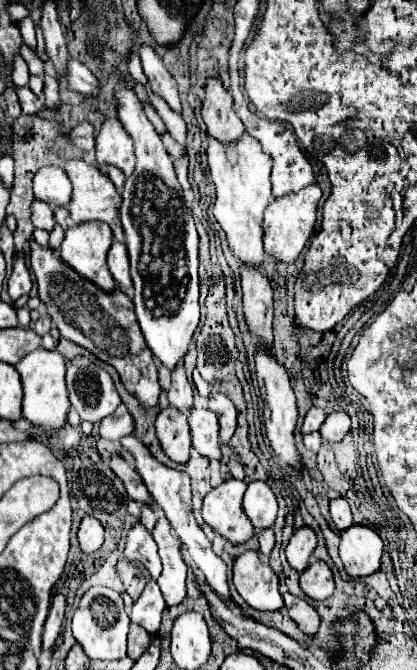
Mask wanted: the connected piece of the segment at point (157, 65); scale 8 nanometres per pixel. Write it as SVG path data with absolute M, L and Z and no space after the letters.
M142 45L140 49L140 59L142 59L142 67L146 71L146 77L150 81L150 89L154 95L162 97L168 107L176 113L182 113L182 105L180 105L180 97L178 97L178 87L174 77L166 71L164 63L160 61L160 57L154 53L152 47Z

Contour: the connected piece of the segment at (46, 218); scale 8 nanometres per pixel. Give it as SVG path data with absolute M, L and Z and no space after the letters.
M34 201L32 203L32 223L38 229L44 231L52 231L56 227L56 219L54 219L54 211L50 205L44 205L42 201Z

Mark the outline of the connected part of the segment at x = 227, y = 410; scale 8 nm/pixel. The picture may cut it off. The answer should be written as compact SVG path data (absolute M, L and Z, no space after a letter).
M210 393L208 397L208 409L218 415L220 421L220 441L228 443L228 439L236 431L236 409L234 403L224 393Z

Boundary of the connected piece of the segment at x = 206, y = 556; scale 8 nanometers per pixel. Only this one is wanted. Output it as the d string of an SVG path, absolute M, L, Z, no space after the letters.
M132 435L128 437L122 437L120 439L122 447L126 451L130 451L134 455L134 461L136 461L136 471L140 473L144 485L148 487L152 499L160 505L160 509L164 511L166 519L170 521L172 529L176 531L176 535L182 539L184 547L188 549L192 561L196 563L196 567L202 571L206 583L210 585L210 589L222 597L224 601L230 603L232 595L230 595L230 589L228 589L228 579L226 579L226 563L212 551L212 543L208 541L208 537L204 535L204 531L200 529L200 525L196 523L194 515L192 515L192 497L190 497L190 477L182 471L176 471L176 469L168 469L164 465L160 465L150 453L148 449L144 449L144 445L140 445L140 441L136 441Z

